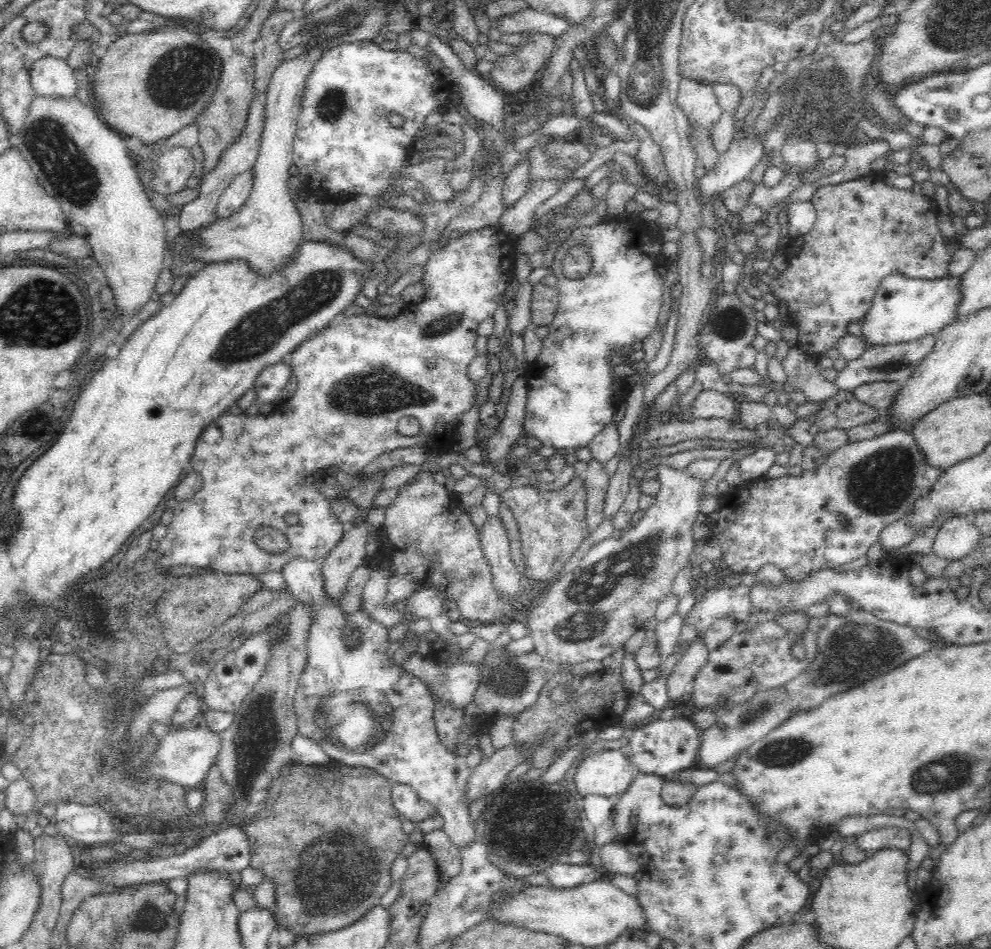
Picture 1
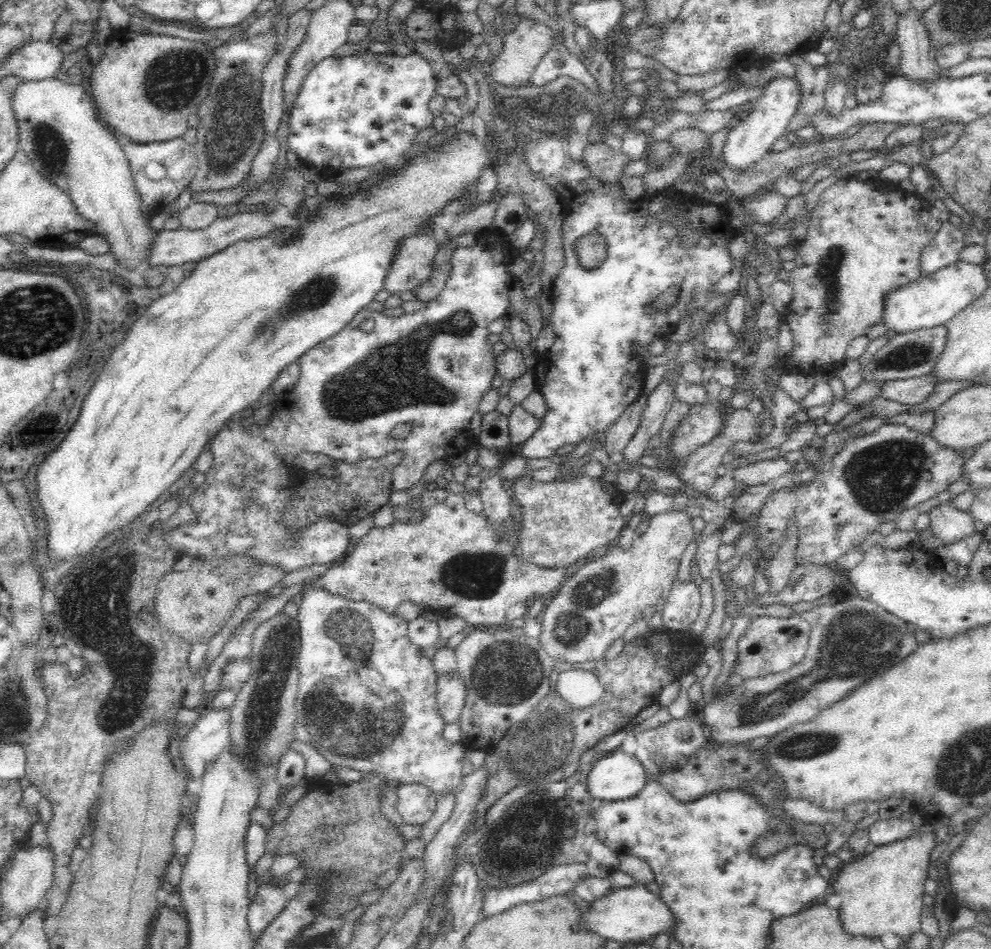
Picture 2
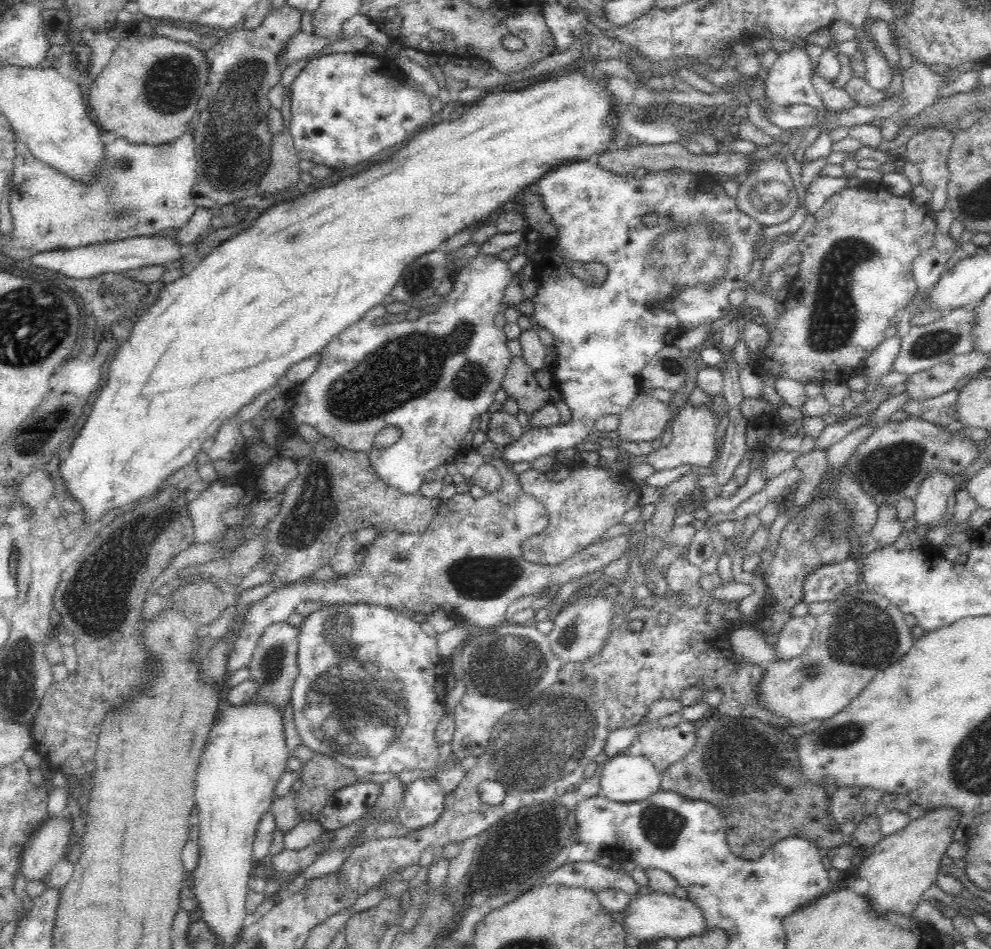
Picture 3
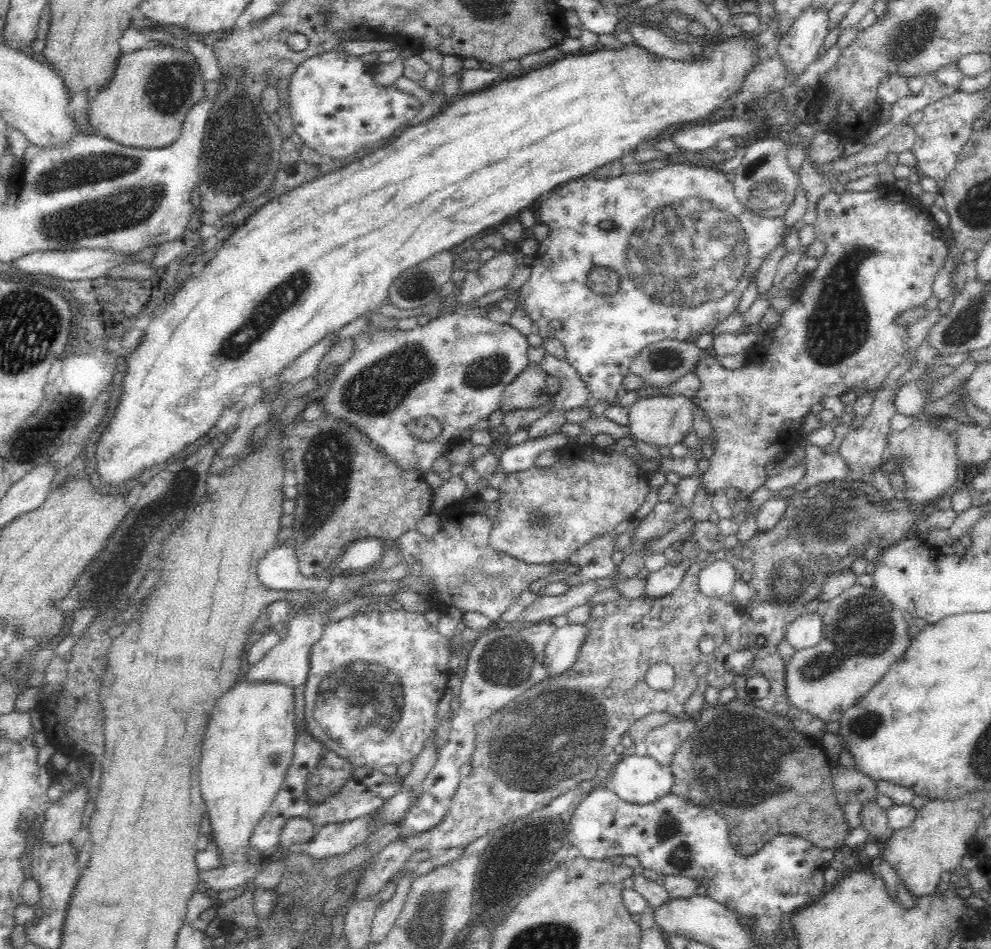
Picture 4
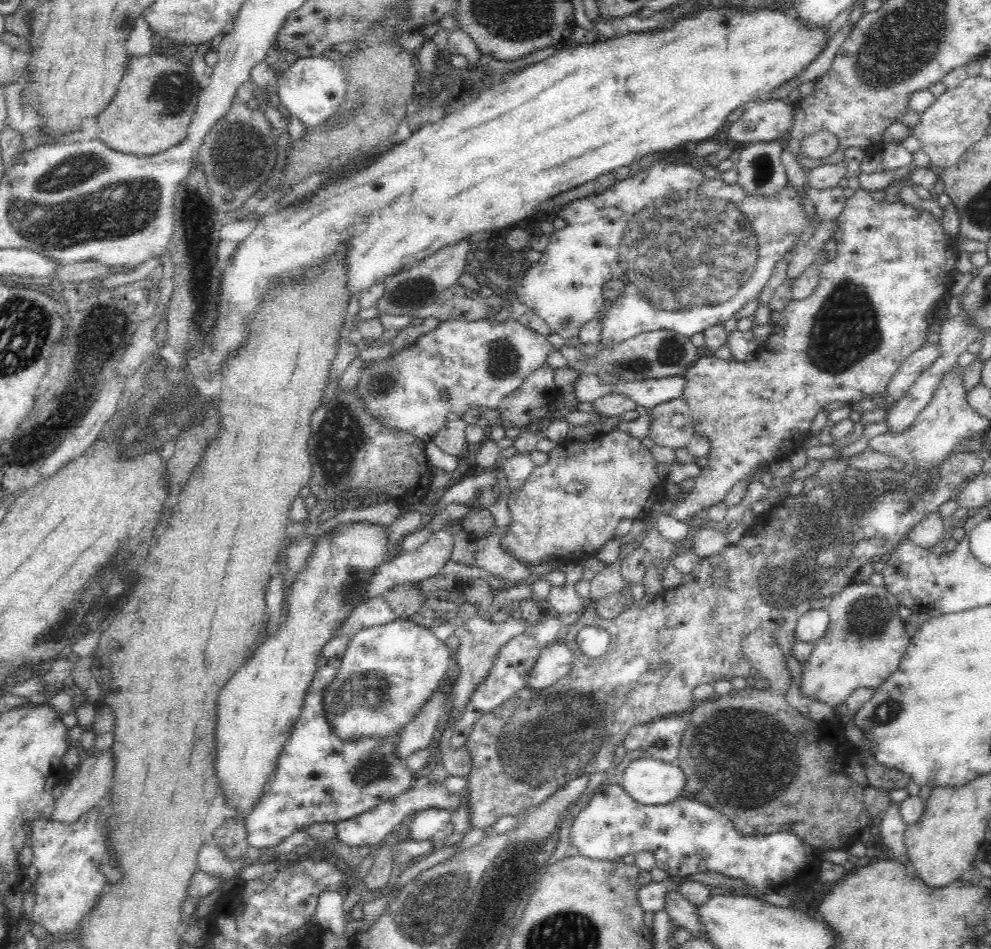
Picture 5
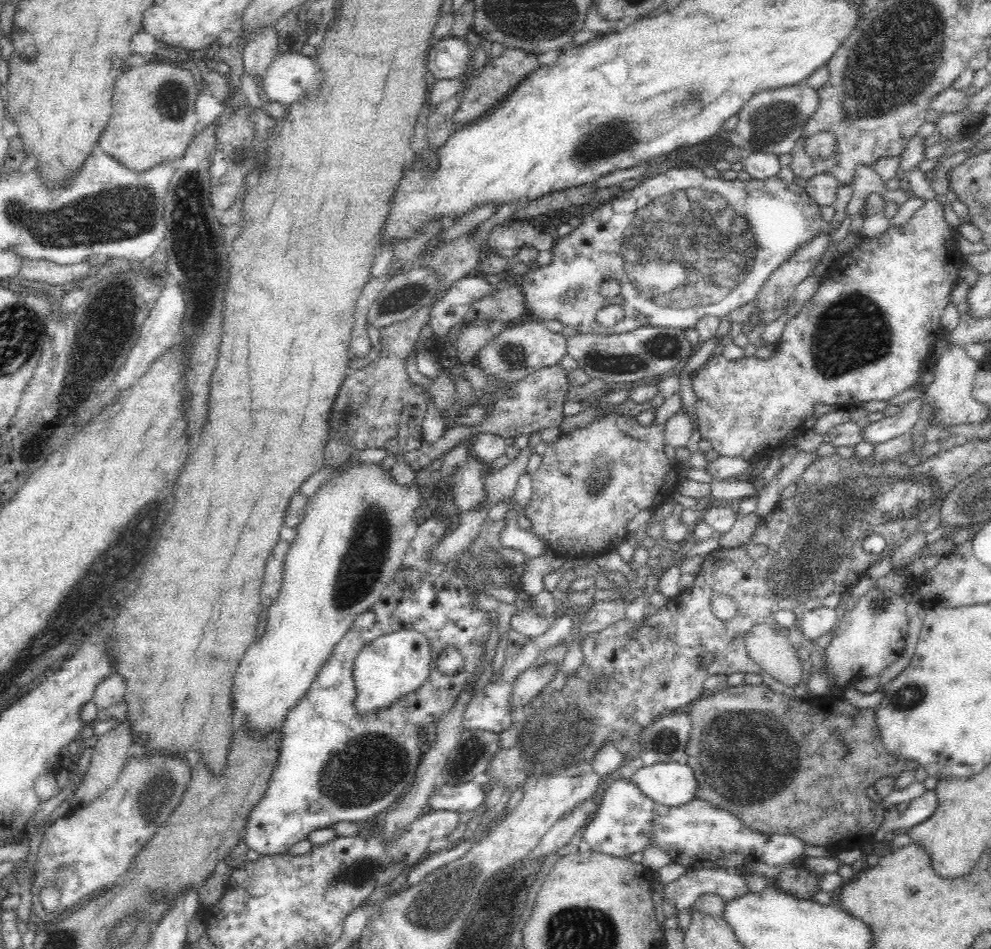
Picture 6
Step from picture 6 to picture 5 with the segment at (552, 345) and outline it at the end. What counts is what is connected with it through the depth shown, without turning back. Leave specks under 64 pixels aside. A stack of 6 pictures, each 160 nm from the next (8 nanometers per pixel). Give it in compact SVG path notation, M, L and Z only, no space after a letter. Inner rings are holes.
M494 318L480 320L439 320L433 330L420 335L414 344L410 344L395 354L380 360L363 364L358 372L355 388L362 397L366 410L374 414L391 429L411 432L419 442L430 442L446 422L446 414L455 412L462 418L466 413L496 410L502 399L516 390L523 380L545 363L546 354L554 350L545 336L522 325L516 319L509 318L499 322ZM440 390L446 390L450 399L442 400Z

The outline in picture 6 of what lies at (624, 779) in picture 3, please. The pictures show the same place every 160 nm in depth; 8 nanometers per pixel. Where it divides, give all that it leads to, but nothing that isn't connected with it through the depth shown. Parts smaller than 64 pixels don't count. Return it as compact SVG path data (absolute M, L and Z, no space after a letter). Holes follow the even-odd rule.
M658 761L644 764L629 779L644 796L664 806L680 806L695 797L694 772L686 763Z

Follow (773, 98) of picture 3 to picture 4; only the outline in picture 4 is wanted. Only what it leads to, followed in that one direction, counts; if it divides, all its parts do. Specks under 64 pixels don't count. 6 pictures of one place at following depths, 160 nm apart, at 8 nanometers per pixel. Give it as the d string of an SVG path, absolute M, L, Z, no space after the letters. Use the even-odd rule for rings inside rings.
M808 9L793 20L789 31L777 45L780 61L787 71L784 88L796 86L797 79L815 62L828 32L828 13L824 9Z

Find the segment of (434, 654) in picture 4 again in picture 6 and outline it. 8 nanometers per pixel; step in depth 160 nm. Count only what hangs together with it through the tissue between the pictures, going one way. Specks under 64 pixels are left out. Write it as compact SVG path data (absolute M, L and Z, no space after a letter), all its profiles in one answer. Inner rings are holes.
M413 630L388 632L367 643L356 655L354 664L356 710L372 713L373 710L387 709L398 699L416 692L428 680L435 657L426 636Z

